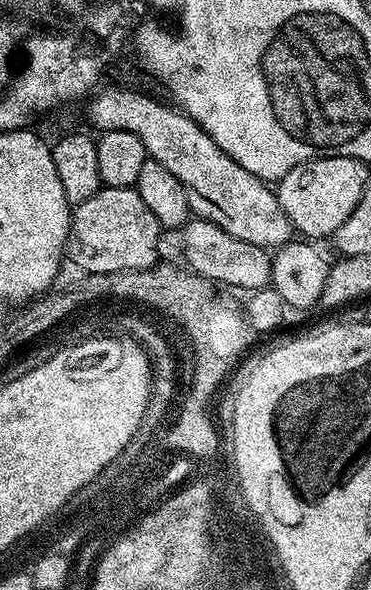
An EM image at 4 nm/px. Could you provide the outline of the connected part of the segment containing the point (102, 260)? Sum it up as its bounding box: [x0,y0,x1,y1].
[65,187,161,274]

